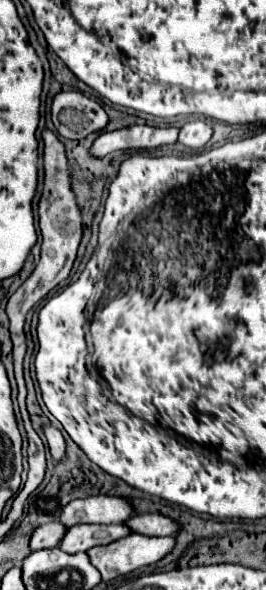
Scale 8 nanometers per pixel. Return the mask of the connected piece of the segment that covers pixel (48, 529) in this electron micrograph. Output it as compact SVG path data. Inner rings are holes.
M49 522L45 526L39 526L31 536L31 550L59 546L61 540L65 538L65 532L67 532L67 526L61 522Z

